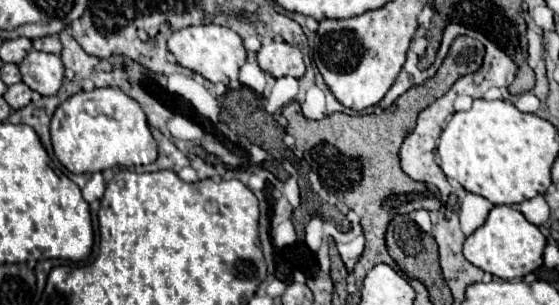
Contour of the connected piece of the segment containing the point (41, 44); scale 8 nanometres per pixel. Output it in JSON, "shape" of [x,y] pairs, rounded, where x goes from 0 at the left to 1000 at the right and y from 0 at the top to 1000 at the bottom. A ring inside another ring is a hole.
{"shape":[[[89,115],[63,128],[59,134],[59,157],[68,167],[79,167],[79,174],[107,180],[107,167],[111,167],[111,141],[107,141],[107,128],[104,128],[100,115]]]}

